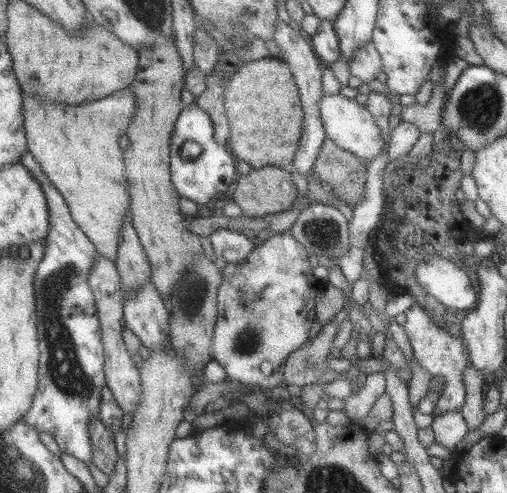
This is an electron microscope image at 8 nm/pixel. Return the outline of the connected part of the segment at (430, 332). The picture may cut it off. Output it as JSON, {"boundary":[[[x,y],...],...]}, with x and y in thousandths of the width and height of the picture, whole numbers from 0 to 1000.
{"boundary":[[[821,613],[799,627],[795,643],[795,669],[805,686],[822,740],[828,740],[850,765],[868,765],[874,771],[876,785],[866,793],[868,801],[848,842],[856,846],[868,836],[905,832],[917,811],[913,761],[917,740],[925,730],[923,710],[915,706],[909,684],[888,682],[880,669],[856,659],[848,635],[838,631],[832,621],[822,619]]]}

